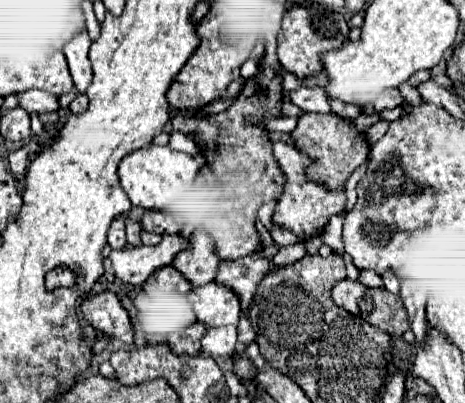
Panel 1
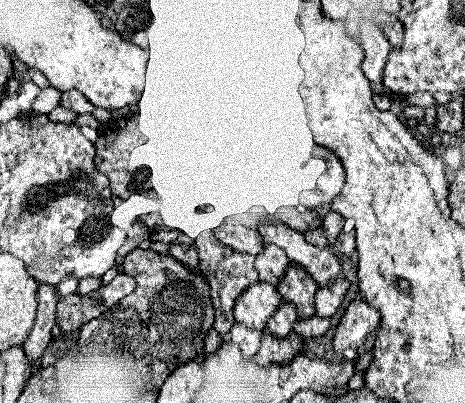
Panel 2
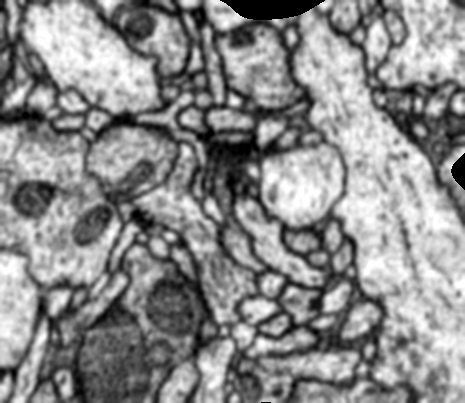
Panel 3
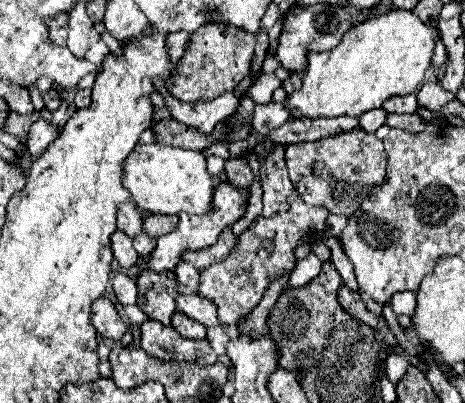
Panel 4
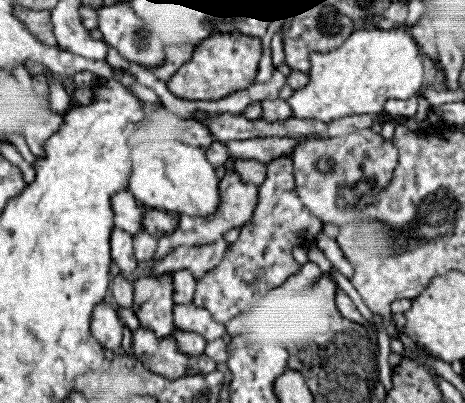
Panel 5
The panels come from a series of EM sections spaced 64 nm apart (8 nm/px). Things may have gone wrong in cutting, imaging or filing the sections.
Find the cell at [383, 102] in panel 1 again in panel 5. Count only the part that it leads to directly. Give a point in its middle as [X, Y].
[407, 108]

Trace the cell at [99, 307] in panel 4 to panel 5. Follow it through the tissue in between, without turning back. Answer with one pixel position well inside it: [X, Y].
[106, 327]

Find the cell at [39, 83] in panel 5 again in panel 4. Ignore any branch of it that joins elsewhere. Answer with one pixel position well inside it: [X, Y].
[51, 101]

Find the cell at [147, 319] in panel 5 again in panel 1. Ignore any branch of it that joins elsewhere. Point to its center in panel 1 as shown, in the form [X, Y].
[167, 281]

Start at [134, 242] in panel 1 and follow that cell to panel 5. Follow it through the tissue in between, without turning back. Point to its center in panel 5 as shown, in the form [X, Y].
[125, 211]

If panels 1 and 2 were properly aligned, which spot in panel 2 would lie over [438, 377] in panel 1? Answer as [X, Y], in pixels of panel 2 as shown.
[23, 373]

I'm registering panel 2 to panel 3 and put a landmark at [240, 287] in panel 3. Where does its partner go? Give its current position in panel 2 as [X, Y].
[246, 279]

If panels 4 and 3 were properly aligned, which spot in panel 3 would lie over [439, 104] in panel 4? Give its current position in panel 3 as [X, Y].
[31, 103]

